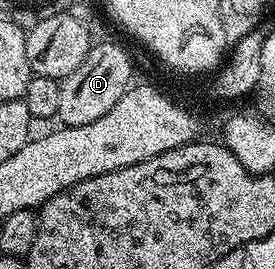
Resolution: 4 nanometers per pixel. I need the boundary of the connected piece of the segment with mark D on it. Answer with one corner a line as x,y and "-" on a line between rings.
98,43
80,61
80,69
72,72
60,82
60,109
56,116
59,124
67,127
88,125
96,117
104,117
120,97
124,97
127,87
131,86
130,55
118,43

